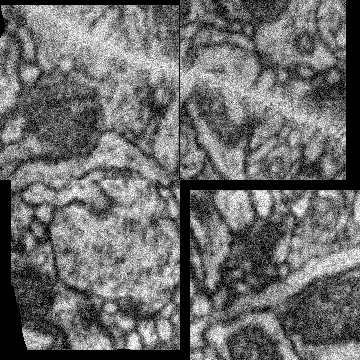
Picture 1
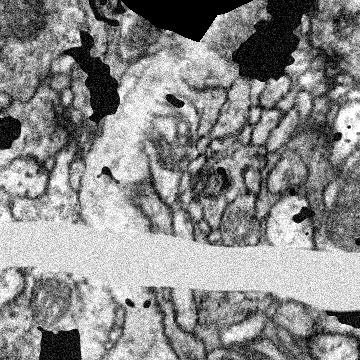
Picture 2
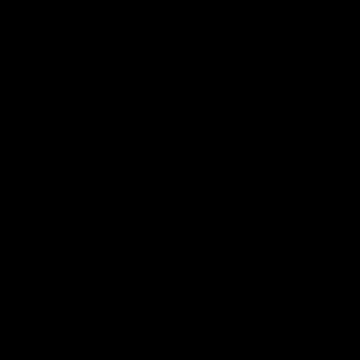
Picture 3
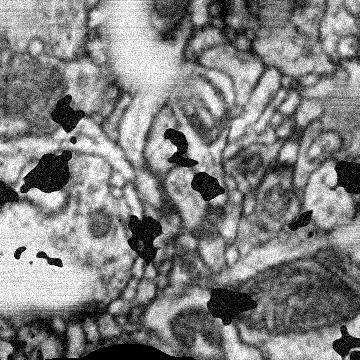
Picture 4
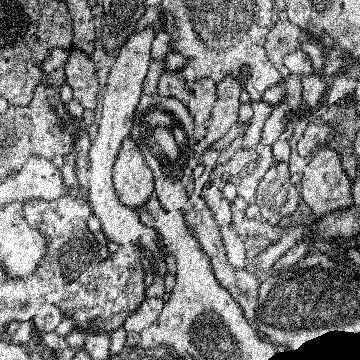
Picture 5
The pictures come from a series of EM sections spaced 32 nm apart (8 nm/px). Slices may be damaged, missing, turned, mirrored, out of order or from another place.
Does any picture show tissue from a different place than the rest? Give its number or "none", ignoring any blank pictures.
none

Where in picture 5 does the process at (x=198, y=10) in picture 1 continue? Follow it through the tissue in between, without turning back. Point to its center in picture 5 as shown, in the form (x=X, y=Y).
(x=153, y=16)

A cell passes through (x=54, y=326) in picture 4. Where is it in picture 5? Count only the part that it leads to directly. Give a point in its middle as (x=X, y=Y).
(x=77, y=339)

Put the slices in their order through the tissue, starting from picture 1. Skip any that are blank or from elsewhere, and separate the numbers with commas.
1, 4, 5, 2

